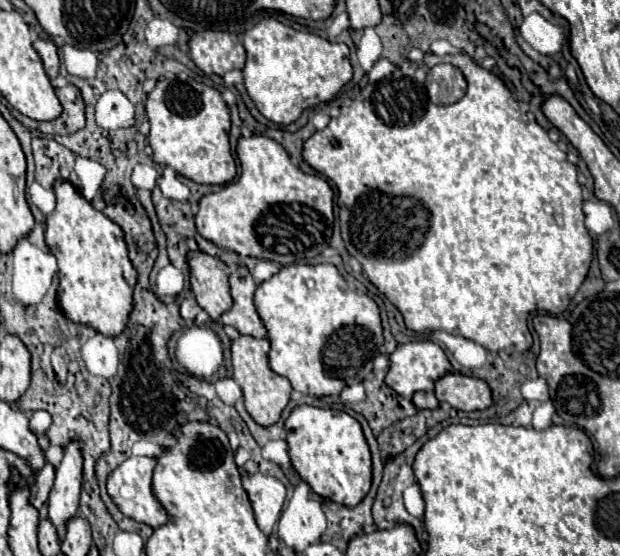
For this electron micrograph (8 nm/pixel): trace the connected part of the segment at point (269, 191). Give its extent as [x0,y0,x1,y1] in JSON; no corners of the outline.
[196,135,332,265]

